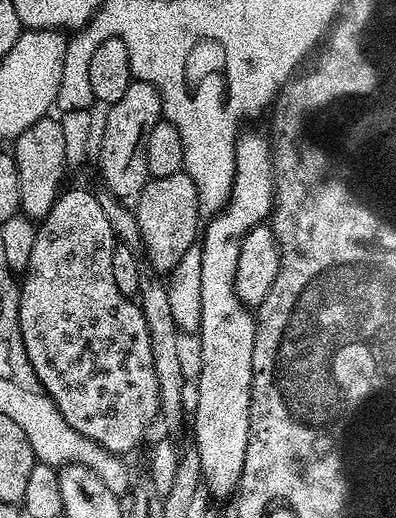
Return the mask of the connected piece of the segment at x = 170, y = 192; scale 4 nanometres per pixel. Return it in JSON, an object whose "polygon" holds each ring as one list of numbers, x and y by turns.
{"polygon":[[181,170,166,174,166,178,149,179,148,185,135,197,134,211,142,252,148,255,147,267,155,270,157,274,171,273,172,269,178,266,178,262,182,262,187,252,193,249,192,242,195,238,197,241,202,228,198,190,190,174]]}

